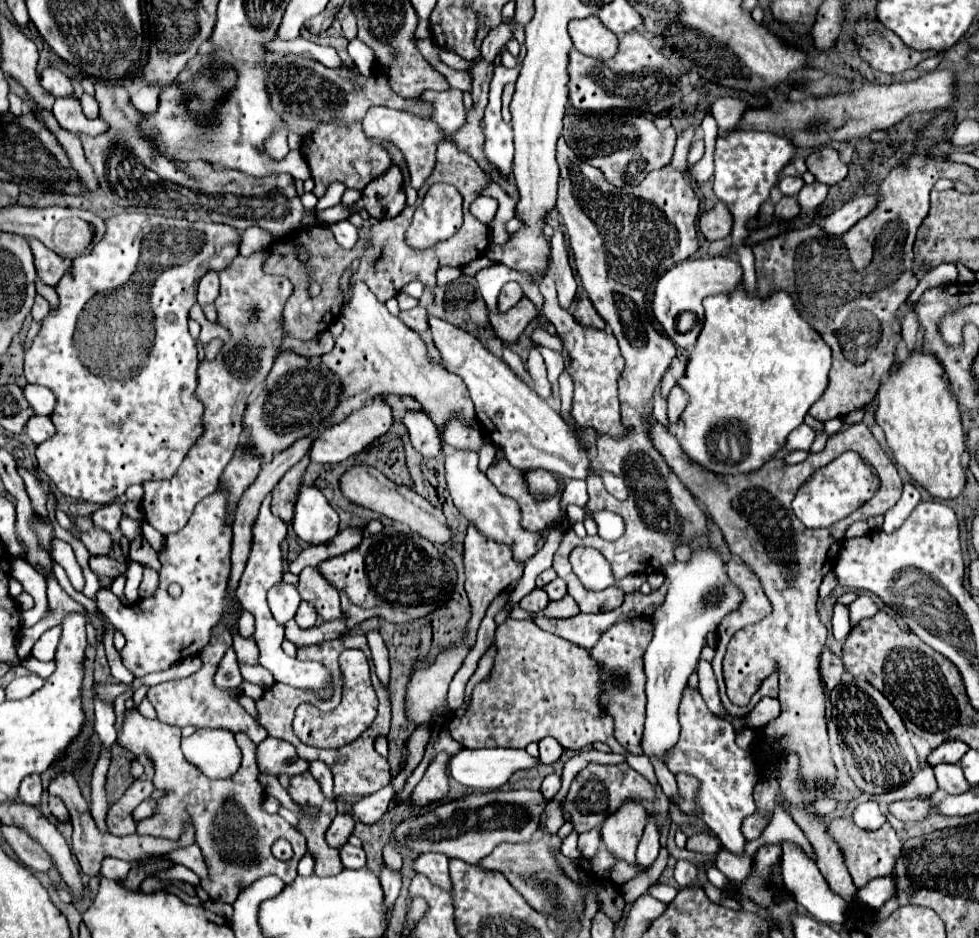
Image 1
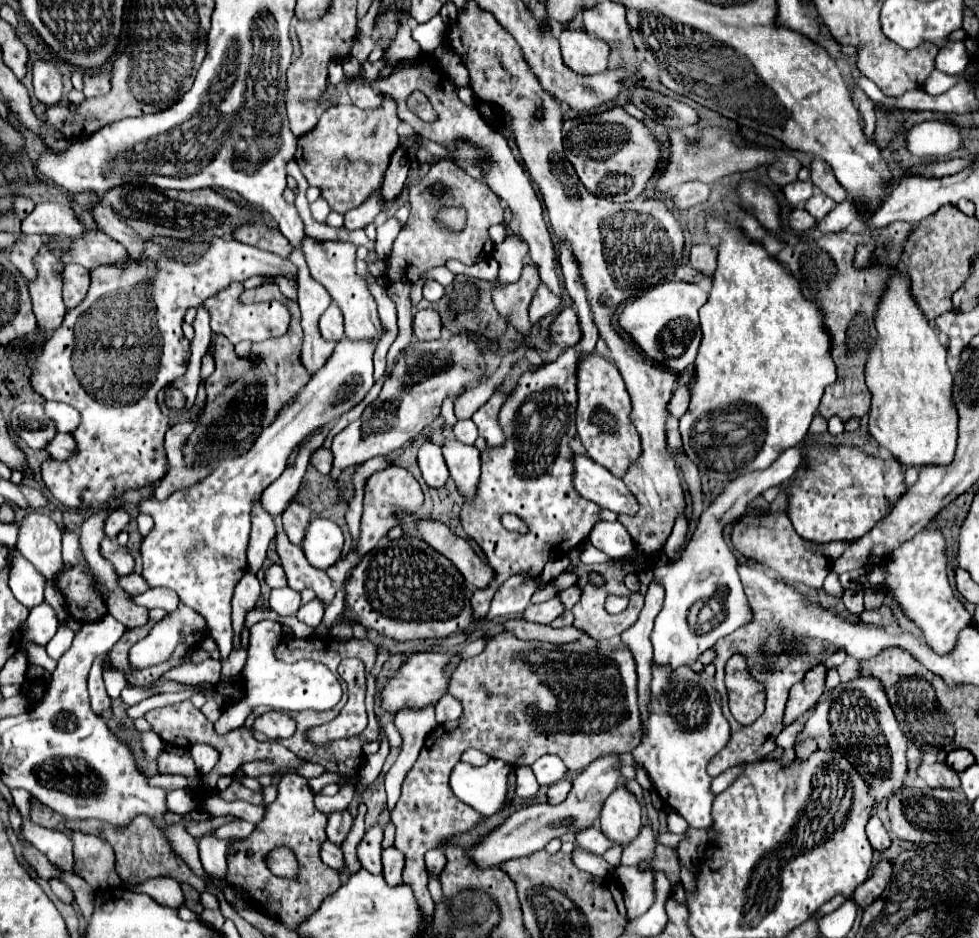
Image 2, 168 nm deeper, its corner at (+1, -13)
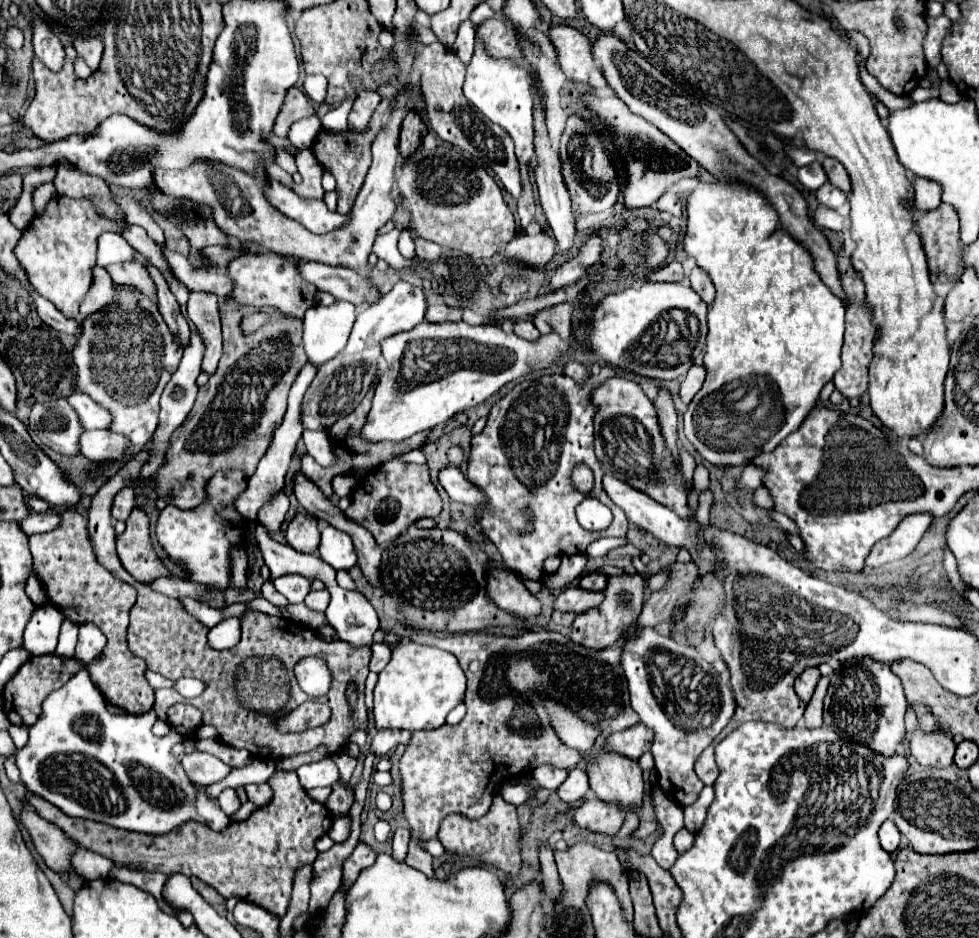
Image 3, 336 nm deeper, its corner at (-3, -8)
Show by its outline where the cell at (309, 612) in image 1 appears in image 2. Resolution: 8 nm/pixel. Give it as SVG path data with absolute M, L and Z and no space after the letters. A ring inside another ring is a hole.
M312 599L310 603L306 603L306 605L302 605L302 607L298 609L298 615L296 615L296 617L298 617L298 621L302 621L302 623L306 623L306 625L316 627L316 625L320 625L320 621L322 621L324 609L326 609L326 605L324 605L322 601Z

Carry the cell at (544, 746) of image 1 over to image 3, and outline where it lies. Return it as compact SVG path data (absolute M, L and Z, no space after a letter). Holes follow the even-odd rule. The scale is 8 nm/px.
M540 764L538 768L532 770L534 780L538 782L538 786L548 788L548 790L556 790L568 776L568 770L558 768L554 764Z

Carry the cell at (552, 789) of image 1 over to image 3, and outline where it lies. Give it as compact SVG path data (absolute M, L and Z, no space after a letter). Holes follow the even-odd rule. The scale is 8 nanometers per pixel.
M574 768L574 770L570 770L568 778L558 786L556 792L558 792L558 796L560 796L564 802L574 804L574 802L582 800L588 790L590 790L590 788L588 788L588 776L586 776L586 772L580 770L580 768Z

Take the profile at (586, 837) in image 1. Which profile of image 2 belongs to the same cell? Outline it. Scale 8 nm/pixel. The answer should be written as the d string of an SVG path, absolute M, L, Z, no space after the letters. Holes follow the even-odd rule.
M592 825L590 829L578 831L578 833L576 833L576 843L578 843L580 847L584 847L586 851L596 853L596 855L604 855L604 851L614 845L614 843L598 829L598 825Z

